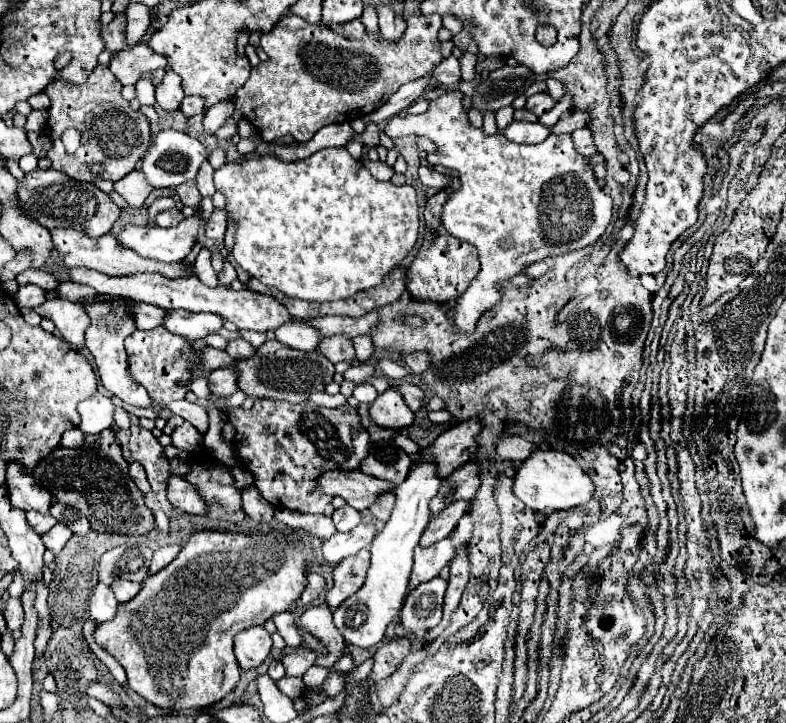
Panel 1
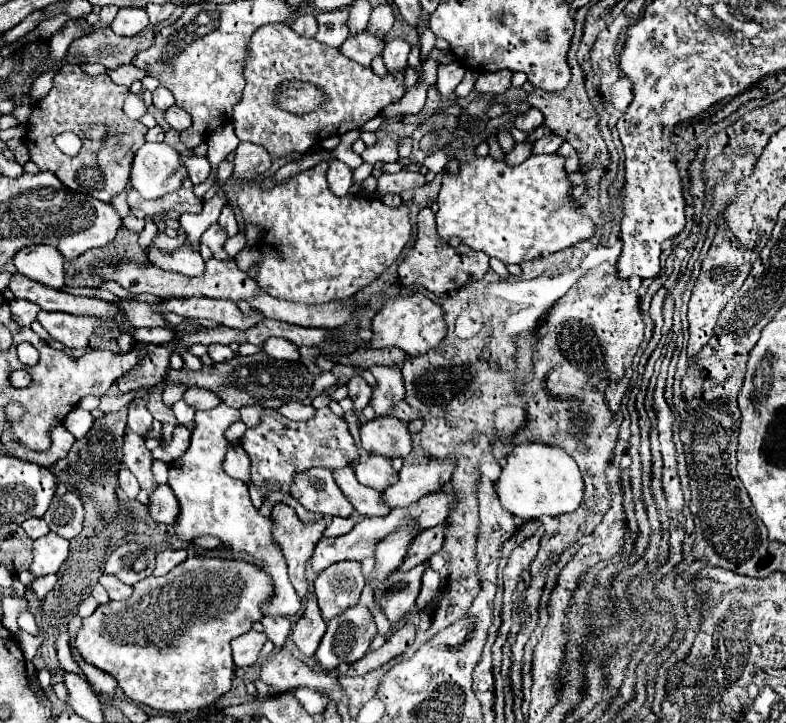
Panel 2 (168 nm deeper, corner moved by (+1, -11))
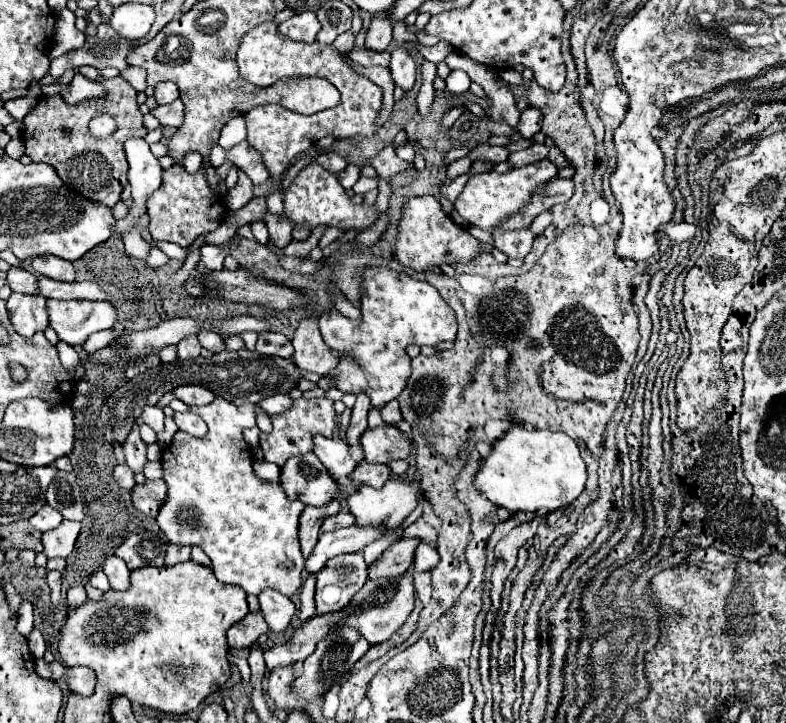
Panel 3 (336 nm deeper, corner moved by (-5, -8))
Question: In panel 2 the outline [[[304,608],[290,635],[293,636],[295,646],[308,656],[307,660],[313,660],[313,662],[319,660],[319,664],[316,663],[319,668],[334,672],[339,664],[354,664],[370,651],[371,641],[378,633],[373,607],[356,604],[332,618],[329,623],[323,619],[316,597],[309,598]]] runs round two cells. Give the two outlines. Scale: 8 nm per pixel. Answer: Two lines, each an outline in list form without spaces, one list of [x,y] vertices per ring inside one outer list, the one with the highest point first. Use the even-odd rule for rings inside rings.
[[[316,597],[309,598],[303,614],[297,620],[290,635],[293,636],[295,646],[308,656],[309,661],[313,660],[319,644],[321,644],[322,637],[324,636],[327,623],[321,615]]]
[[[356,604],[356,606],[347,608],[335,618],[327,623],[327,629],[322,637],[321,644],[317,648],[313,662],[319,660],[319,668],[329,672],[334,672],[339,664],[354,664],[361,658],[364,658],[370,651],[371,641],[377,635],[377,626],[373,615],[373,607]]]

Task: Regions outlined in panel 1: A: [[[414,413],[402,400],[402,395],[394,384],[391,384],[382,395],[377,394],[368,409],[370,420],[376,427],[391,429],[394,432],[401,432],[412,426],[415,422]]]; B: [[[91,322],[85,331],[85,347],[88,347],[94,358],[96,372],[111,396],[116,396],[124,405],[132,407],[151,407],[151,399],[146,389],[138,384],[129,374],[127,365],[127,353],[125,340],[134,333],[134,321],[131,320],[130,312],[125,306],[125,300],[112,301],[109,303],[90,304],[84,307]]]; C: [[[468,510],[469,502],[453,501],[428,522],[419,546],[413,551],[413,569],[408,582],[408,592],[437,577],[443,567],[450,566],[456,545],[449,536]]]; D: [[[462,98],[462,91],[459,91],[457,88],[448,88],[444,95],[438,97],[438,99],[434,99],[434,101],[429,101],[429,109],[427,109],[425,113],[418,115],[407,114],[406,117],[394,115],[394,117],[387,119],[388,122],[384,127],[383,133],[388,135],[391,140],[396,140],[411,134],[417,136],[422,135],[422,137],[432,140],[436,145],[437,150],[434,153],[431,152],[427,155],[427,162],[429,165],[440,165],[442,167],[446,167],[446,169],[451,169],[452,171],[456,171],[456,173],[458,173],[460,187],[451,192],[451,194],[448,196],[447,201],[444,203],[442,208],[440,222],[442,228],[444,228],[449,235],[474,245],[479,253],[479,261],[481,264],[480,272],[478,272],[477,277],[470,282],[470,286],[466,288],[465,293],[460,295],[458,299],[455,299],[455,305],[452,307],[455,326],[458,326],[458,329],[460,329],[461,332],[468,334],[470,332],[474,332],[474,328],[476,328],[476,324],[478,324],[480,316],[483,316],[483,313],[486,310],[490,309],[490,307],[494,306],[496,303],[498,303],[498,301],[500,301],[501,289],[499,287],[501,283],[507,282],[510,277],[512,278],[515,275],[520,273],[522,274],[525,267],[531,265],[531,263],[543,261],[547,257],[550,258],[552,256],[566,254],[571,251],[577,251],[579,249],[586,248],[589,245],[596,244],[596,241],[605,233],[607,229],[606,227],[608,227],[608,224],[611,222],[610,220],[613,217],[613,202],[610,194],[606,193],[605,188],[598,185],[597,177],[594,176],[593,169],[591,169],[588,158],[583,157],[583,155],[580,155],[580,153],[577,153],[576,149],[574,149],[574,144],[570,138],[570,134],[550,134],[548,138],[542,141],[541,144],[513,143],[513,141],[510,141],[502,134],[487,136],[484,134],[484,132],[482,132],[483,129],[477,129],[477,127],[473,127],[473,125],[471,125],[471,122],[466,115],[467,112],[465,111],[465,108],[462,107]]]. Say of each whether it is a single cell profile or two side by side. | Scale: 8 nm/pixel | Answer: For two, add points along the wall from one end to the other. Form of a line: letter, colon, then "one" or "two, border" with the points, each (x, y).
A: one
B: one
C: two, border (448, 538), (442, 538), (428, 546), (418, 546)
D: one

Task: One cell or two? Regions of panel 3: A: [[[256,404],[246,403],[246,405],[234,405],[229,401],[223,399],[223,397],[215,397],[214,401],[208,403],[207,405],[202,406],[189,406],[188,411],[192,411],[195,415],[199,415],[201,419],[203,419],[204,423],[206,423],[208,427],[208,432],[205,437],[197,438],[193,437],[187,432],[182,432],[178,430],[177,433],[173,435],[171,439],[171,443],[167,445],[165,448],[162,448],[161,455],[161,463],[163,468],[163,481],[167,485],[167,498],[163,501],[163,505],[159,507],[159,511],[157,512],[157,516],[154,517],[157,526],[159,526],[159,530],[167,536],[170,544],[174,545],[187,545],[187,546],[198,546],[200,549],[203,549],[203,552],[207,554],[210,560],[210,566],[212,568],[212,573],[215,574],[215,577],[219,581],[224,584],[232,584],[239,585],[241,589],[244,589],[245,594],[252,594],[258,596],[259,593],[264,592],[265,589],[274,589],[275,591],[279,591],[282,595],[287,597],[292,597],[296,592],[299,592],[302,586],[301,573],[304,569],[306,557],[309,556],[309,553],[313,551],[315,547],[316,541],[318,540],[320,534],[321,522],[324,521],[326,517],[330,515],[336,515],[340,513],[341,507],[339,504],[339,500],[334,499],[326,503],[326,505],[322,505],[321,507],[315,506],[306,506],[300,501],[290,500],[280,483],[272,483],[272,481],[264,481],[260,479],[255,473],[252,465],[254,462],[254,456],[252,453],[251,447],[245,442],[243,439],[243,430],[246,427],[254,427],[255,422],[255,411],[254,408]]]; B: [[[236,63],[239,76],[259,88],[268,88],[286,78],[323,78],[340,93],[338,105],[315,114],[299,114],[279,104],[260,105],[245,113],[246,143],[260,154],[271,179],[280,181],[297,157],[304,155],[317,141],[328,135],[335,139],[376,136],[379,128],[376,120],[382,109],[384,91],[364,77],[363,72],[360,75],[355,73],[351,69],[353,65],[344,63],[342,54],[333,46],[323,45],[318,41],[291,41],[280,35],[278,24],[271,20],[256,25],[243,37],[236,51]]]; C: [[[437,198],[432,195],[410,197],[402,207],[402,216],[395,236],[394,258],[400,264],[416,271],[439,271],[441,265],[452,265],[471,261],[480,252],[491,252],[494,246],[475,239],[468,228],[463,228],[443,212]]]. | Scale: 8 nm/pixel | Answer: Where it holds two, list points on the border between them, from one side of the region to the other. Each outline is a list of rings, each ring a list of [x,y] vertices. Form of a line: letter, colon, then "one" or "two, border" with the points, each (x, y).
A: two, border (305, 505), (299, 516), (297, 527), (300, 550), (305, 557)
B: one
C: one

